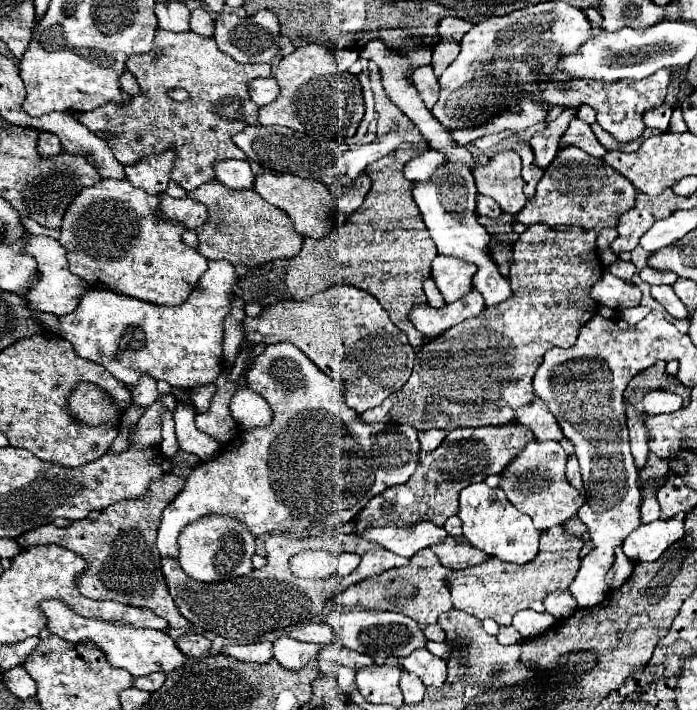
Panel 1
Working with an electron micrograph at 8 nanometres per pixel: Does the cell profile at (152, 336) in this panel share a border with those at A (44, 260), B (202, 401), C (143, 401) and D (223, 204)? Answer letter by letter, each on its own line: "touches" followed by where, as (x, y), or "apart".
A: touches (76, 306)
B: touches (200, 386)
C: touches (147, 376)
D: touches (223, 259)

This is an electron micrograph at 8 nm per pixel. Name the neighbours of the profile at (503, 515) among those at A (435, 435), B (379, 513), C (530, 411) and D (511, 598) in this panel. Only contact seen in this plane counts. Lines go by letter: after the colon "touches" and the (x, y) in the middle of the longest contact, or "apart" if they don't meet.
A: apart
B: touches (464, 488)
C: apart
D: touches (517, 563)

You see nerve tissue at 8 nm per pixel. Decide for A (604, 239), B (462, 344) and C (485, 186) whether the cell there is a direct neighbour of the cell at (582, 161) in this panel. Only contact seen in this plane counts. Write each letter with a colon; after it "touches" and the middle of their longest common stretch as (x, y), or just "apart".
A: touches (605, 228)
B: touches (543, 224)
C: touches (524, 206)

